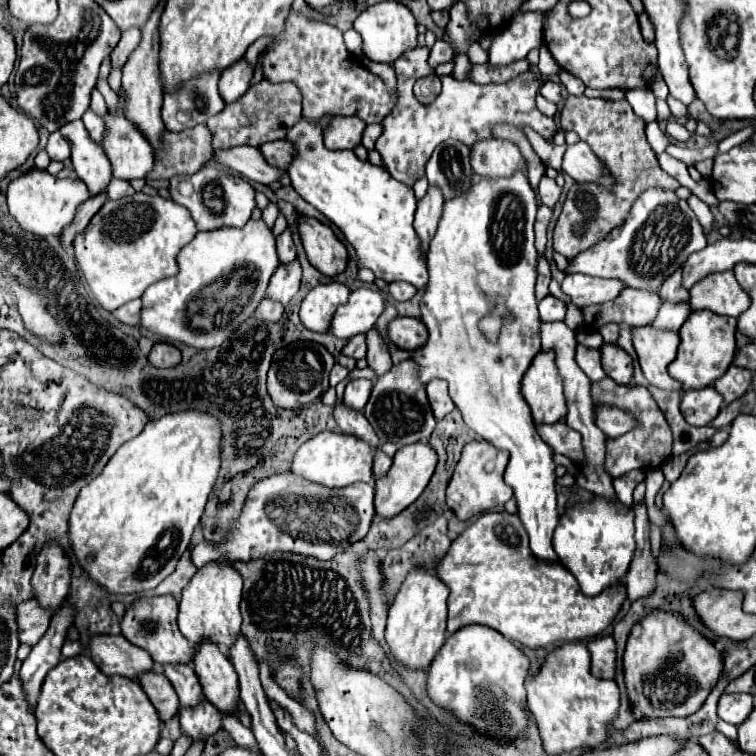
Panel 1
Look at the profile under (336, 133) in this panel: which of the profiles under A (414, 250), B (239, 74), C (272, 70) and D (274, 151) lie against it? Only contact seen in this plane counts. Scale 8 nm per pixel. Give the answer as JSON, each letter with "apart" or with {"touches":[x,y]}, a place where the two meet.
{"A":{"touches":[328,147]},"B":"apart","C":{"touches":[351,116]},"D":"apart"}

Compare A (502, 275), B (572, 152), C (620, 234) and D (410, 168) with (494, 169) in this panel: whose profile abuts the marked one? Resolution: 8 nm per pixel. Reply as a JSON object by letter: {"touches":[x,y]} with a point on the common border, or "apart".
{"A":{"touches":[499,178]},"B":"apart","C":"apart","D":{"touches":[481,139]}}

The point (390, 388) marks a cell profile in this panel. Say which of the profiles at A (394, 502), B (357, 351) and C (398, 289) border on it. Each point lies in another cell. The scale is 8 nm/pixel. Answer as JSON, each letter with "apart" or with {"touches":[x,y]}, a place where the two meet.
{"A":{"touches":[413,443]},"B":"apart","C":"apart"}

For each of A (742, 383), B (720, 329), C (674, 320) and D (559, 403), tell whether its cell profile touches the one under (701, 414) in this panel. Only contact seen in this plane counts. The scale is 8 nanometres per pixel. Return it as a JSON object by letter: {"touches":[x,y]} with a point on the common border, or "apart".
{"A":{"touches":[718,394]},"B":{"touches":[697,389]},"C":"apart","D":"apart"}

